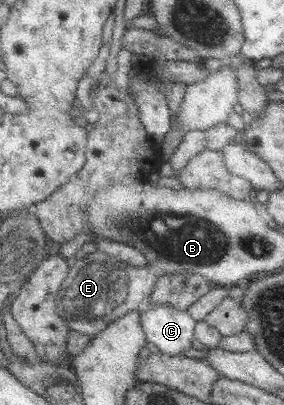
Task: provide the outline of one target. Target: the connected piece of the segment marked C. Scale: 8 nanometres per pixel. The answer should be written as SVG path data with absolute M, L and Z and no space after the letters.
M168 303L154 305L141 314L141 325L149 342L171 355L182 355L192 346L197 324L190 312Z

